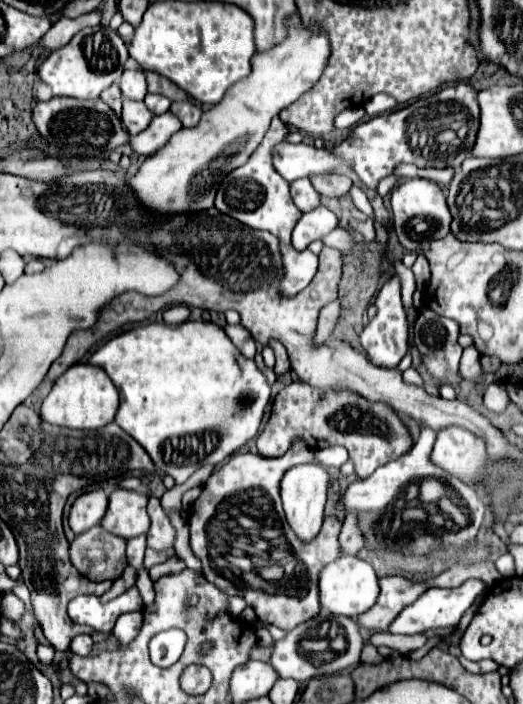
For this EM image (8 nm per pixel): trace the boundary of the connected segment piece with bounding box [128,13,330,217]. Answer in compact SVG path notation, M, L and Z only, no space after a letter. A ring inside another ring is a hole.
M292 13L284 23L288 37L282 45L276 45L276 49L270 49L268 53L254 53L252 73L244 81L232 85L218 105L204 111L196 127L182 127L160 153L146 157L138 173L128 179L132 189L136 189L136 197L150 209L156 209L156 217L212 207L216 189L222 181L222 169L226 175L226 171L244 165L260 145L272 117L302 97L302 93L312 89L320 79L330 57L328 35L324 31L316 33L304 25L300 13Z

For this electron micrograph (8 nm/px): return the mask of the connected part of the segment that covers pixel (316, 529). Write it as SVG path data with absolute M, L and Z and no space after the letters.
M308 463L308 465L296 465L286 471L282 477L282 505L286 519L296 533L300 541L314 541L314 537L320 533L320 525L324 519L324 505L326 505L326 493L328 493L328 473L324 467Z

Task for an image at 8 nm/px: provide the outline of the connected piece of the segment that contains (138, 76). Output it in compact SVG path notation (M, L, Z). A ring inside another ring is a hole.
M131 57L124 64L123 71L122 79L120 79L122 95L128 99L134 99L134 101L144 101L144 97L146 97L146 75L144 75L144 71Z

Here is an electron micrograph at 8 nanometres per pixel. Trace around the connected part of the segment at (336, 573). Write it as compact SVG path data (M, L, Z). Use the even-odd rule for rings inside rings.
M340 557L326 565L326 569L320 573L318 581L320 591L320 605L322 609L334 613L334 615L346 615L356 619L364 611L368 611L376 599L378 599L378 577L370 563L358 559L358 557Z

